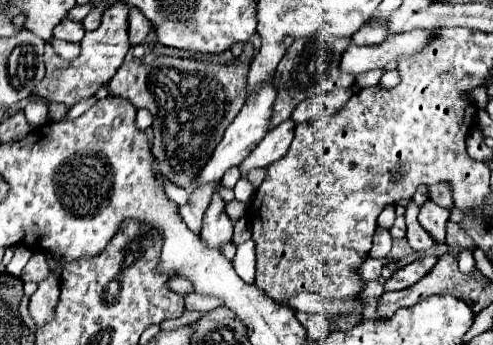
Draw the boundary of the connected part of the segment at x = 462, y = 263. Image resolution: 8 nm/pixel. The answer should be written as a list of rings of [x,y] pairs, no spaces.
[[[461,251],[459,257],[457,257],[457,261],[459,261],[459,271],[461,271],[461,273],[471,275],[471,273],[477,271],[477,261],[473,259],[471,251]]]

